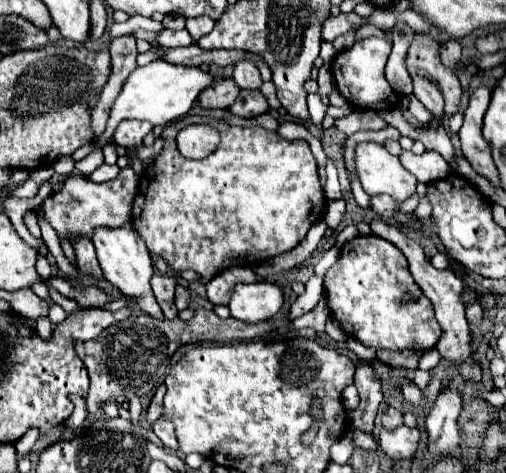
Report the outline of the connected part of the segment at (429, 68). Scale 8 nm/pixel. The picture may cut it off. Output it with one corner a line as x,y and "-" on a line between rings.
416,35
408,47
406,69
410,77
418,75
438,85
446,103
444,111
448,117
452,117
454,113
458,113
458,107
462,101
462,87
458,77
452,73
452,69
440,63
438,49
440,49
440,43
432,35

